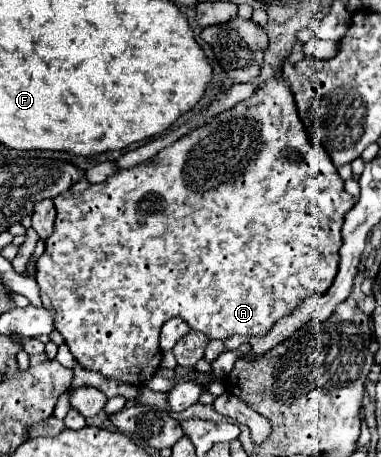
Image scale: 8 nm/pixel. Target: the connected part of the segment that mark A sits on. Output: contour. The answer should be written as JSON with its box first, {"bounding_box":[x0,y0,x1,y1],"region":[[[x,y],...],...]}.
{"bounding_box":[36,75,354,385],"region":[[[276,75],[266,85],[258,87],[258,91],[250,99],[240,101],[232,109],[216,115],[212,123],[194,129],[190,135],[162,149],[150,161],[118,171],[112,177],[108,177],[104,183],[90,185],[82,193],[74,193],[74,191],[60,193],[54,199],[54,205],[58,211],[56,225],[52,235],[46,239],[46,251],[36,265],[38,269],[36,281],[40,285],[42,305],[56,313],[54,327],[62,333],[70,353],[80,363],[80,367],[102,373],[108,379],[120,379],[130,385],[138,385],[138,383],[142,385],[160,367],[158,337],[160,337],[160,327],[168,319],[182,317],[190,325],[190,329],[202,331],[208,339],[224,341],[232,335],[264,335],[280,317],[290,313],[294,305],[298,305],[300,301],[304,301],[314,293],[324,293],[332,285],[338,273],[338,261],[340,261],[338,249],[342,245],[342,237],[340,237],[342,217],[346,211],[350,211],[350,207],[354,207],[354,197],[346,193],[344,181],[340,179],[326,149],[310,143],[310,137],[298,117],[290,87],[286,85],[282,75]]]}

